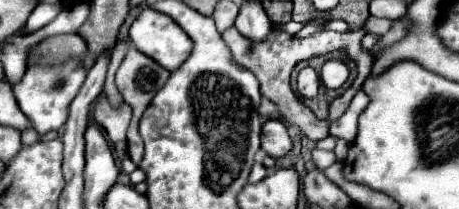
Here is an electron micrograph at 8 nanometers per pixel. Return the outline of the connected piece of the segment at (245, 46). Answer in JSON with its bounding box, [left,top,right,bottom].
[221,27,373,141]

